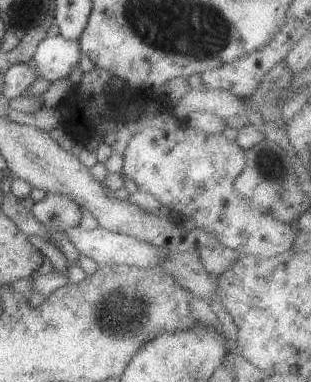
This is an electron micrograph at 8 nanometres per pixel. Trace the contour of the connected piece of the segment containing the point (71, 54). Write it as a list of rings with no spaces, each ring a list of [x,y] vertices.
[[[64,36],[45,37],[37,43],[28,63],[34,71],[49,82],[64,79],[71,71],[71,67],[78,65],[81,49],[79,41]]]

